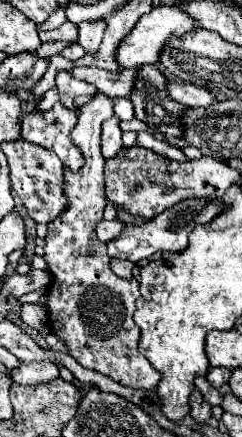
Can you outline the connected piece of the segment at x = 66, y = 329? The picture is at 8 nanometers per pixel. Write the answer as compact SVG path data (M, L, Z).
M96 93L94 99L82 107L78 123L70 133L70 139L84 155L86 163L80 171L70 171L64 167L66 199L70 207L48 225L44 259L50 265L54 283L48 289L46 307L50 311L52 333L66 341L72 357L88 369L94 369L122 385L134 389L154 391L158 387L158 371L150 361L138 351L140 327L134 323L134 301L140 295L140 285L136 279L122 279L112 273L110 257L106 253L106 243L96 237L94 227L102 221L102 211L106 207L104 199L104 157L100 153L100 125L114 117L114 101L108 95Z

